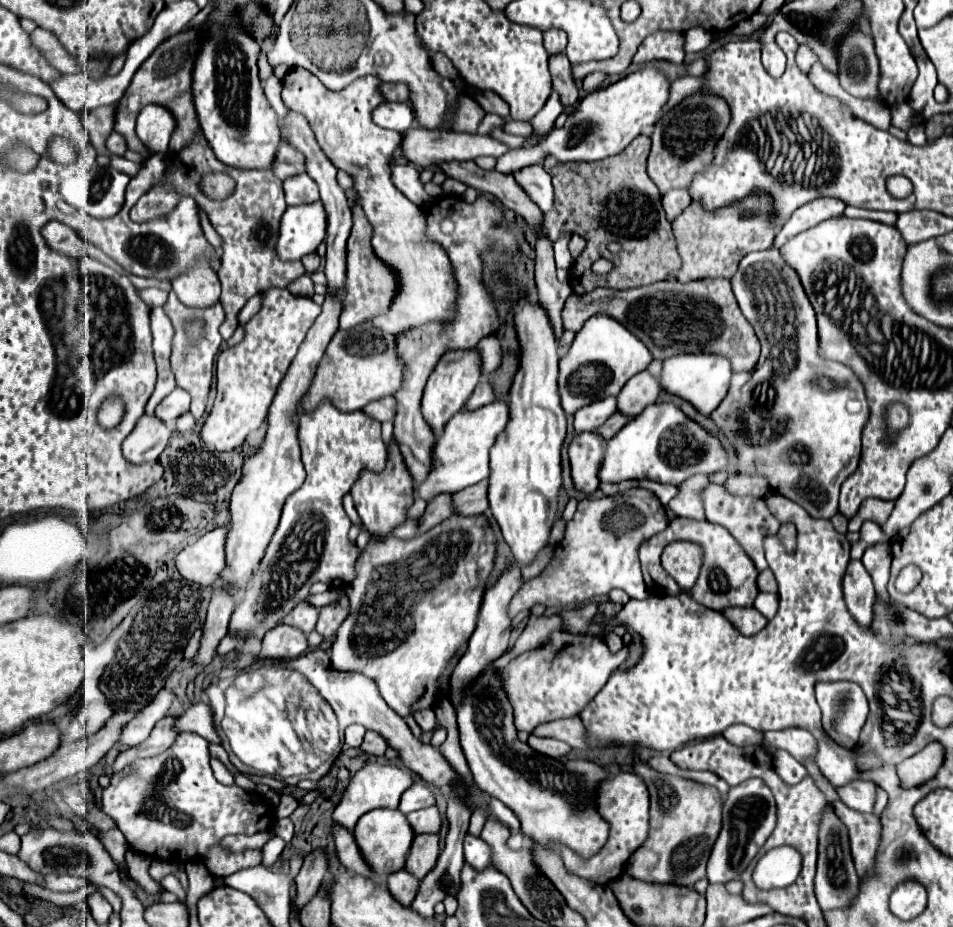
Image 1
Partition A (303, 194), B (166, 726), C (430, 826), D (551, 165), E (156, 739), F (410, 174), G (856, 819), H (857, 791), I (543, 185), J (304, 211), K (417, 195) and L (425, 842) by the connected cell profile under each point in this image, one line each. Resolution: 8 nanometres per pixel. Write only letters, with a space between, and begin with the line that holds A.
A
B E
C
D
F K
G
H
I
J
L

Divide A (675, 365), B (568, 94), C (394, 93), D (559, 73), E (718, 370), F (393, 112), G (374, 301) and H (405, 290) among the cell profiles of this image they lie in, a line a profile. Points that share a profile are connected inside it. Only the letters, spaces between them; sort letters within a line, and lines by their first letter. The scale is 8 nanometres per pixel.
A E
B D
C
F
G
H

